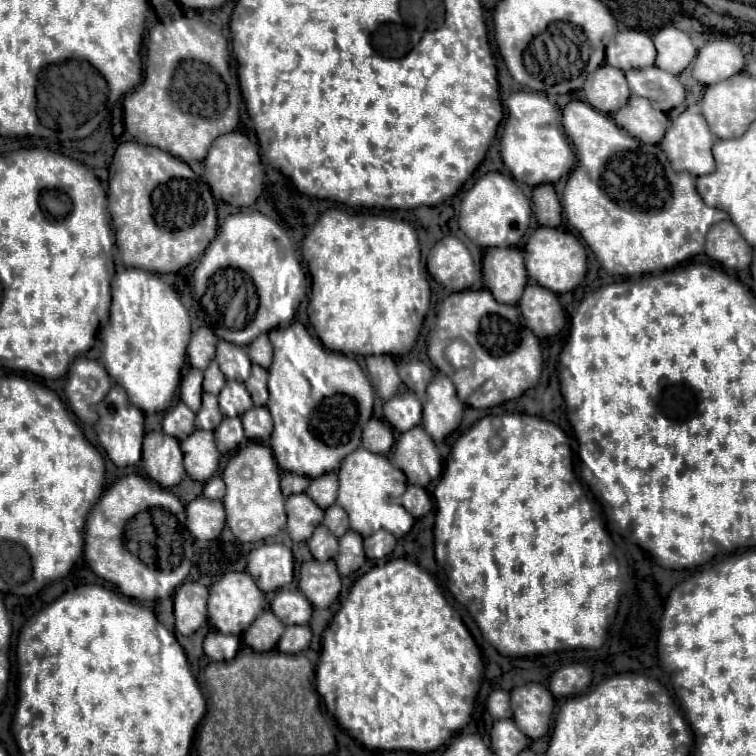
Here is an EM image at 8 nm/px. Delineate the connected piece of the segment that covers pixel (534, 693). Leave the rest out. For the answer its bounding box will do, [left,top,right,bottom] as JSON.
[511,683,555,739]

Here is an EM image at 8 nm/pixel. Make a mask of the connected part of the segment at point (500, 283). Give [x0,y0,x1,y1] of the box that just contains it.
[483,247,527,305]

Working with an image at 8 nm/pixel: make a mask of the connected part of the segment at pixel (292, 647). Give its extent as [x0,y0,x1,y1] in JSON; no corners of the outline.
[277,625,311,653]

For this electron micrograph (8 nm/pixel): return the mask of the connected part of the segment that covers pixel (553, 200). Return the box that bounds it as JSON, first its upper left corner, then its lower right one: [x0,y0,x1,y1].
[533,183,561,227]

